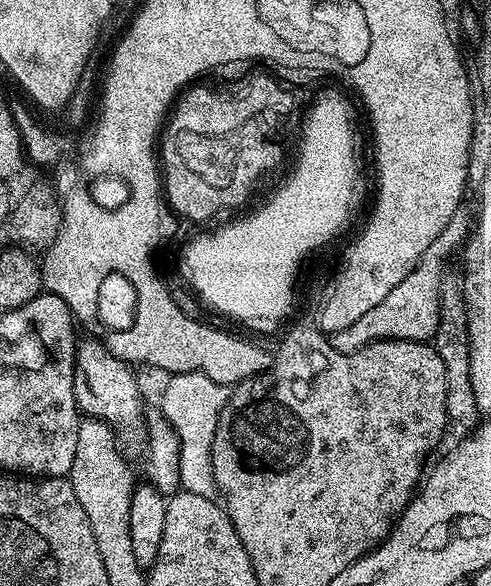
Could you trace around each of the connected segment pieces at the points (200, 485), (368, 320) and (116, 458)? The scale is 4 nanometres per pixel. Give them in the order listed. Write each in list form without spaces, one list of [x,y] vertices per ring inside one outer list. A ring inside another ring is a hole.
[[[178,372],[169,375],[167,380],[168,385],[160,396],[158,408],[170,422],[180,443],[180,488],[190,494],[215,497],[217,490],[212,469],[212,443],[218,418],[230,395],[229,389],[201,372]]]
[[[461,210],[450,218],[446,230],[430,242],[426,254],[421,258],[419,264],[378,306],[373,306],[364,317],[358,318],[358,322],[346,326],[346,330],[338,330],[331,333],[330,339],[334,350],[342,354],[354,354],[365,348],[367,344],[373,344],[376,340],[423,340],[431,341],[439,322],[439,288],[440,280],[446,273],[444,263],[459,250],[464,244],[464,239],[472,232],[472,224],[468,221],[467,211]]]
[[[81,419],[70,479],[78,502],[82,502],[82,510],[86,510],[86,518],[90,518],[94,542],[108,542],[108,546],[114,544],[116,526],[122,526],[122,514],[130,514],[134,483],[124,459],[126,456],[118,447],[116,433],[105,420]]]

